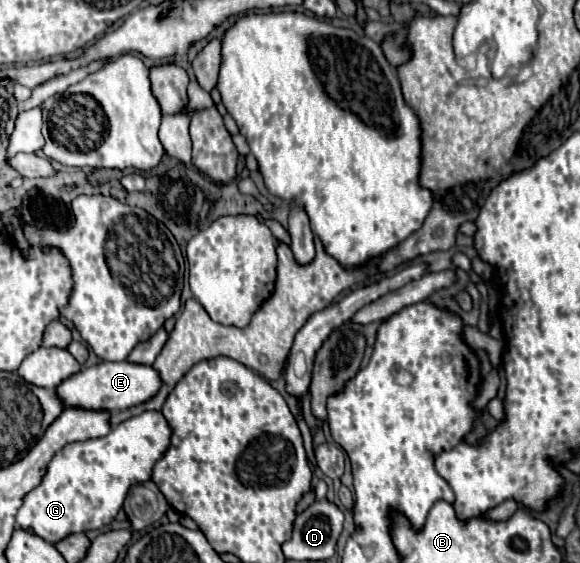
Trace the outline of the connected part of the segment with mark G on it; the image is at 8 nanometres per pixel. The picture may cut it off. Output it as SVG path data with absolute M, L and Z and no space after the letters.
M142 412L110 430L104 438L66 444L46 466L42 482L22 498L16 524L56 544L74 532L100 530L122 508L130 486L150 480L154 464L170 446L172 430L162 412Z

